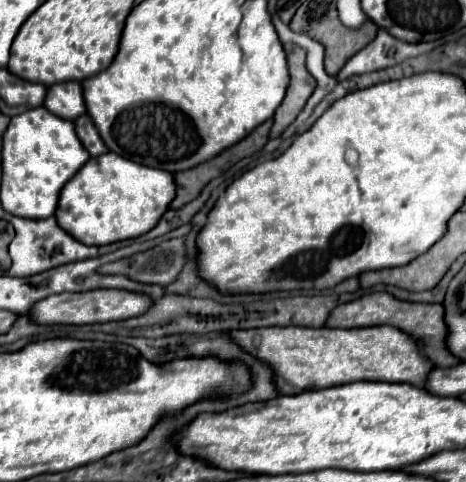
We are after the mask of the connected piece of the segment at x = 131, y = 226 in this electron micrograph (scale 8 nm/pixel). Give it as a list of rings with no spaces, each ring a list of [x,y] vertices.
[[[104,153],[104,157],[92,157],[72,179],[72,185],[66,185],[60,193],[56,219],[60,221],[60,227],[78,241],[84,241],[86,245],[108,245],[124,239],[134,239],[158,225],[162,215],[168,211],[170,203],[176,197],[176,179],[174,173],[152,169],[134,161],[128,161],[116,153]]]

